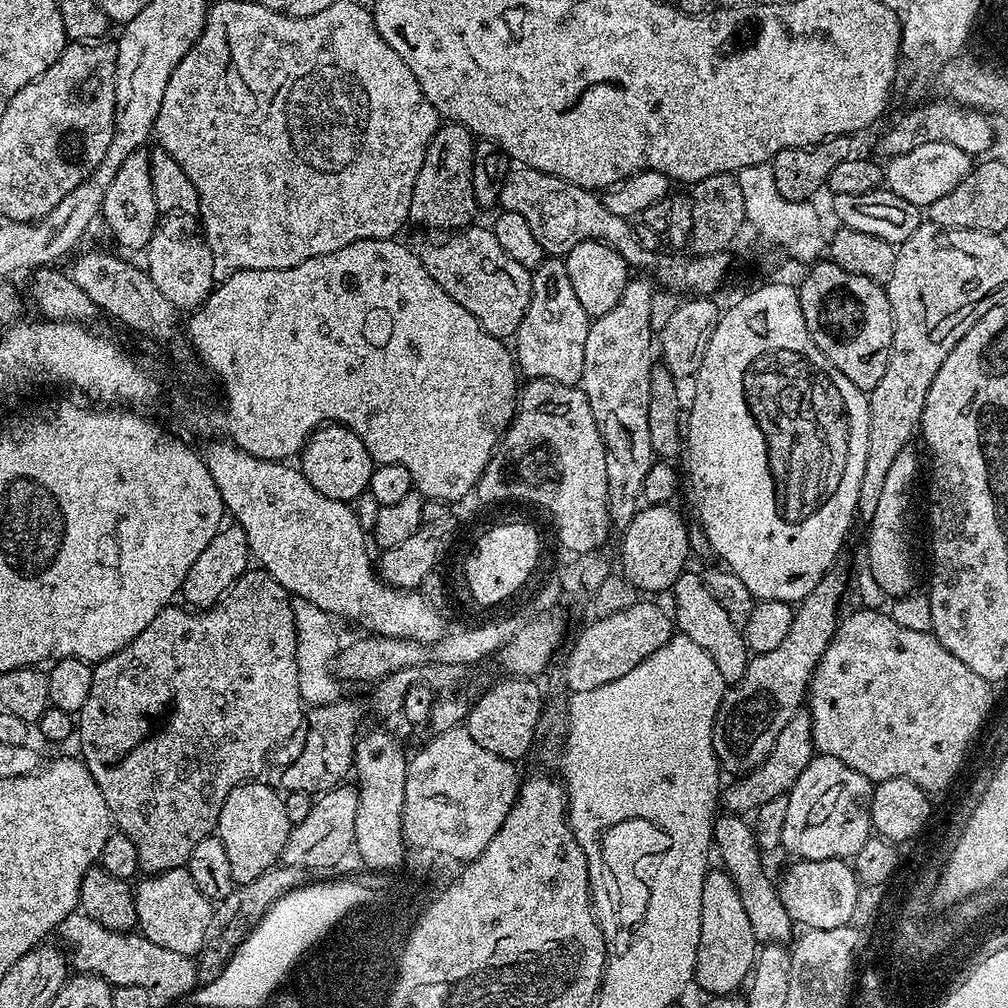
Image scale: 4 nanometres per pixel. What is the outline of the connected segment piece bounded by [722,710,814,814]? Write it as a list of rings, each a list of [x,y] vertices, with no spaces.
[[[801,710],[778,734],[778,742],[774,742],[774,750],[753,772],[741,775],[732,785],[725,787],[722,792],[722,804],[732,814],[752,814],[757,808],[761,808],[770,798],[778,798],[785,795],[798,782],[798,774],[806,770],[806,766],[812,761],[814,749],[812,746],[812,717],[807,711]]]

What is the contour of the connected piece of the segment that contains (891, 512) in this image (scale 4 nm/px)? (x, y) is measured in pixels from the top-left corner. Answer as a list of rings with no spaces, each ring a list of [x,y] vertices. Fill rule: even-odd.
[[[911,447],[904,448],[898,458],[894,458],[894,463],[886,474],[886,483],[882,486],[882,495],[878,498],[878,510],[874,510],[874,518],[866,524],[866,568],[874,574],[877,585],[888,598],[907,596],[917,587],[916,572],[912,569],[912,536],[908,533],[908,507],[912,504],[912,487],[916,484],[916,471],[919,470],[920,464],[912,451]]]

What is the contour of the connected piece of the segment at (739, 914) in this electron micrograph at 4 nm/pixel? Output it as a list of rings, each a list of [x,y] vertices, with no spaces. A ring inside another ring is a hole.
[[[709,871],[702,886],[702,930],[694,980],[697,985],[700,983],[708,994],[724,998],[735,993],[732,991],[749,979],[752,965],[756,962],[758,941],[750,926],[750,918],[746,918],[742,898],[736,893],[736,883],[727,871],[719,871]]]

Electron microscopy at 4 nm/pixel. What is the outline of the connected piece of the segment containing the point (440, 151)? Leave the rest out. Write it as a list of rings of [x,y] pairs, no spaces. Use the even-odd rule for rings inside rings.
[[[451,122],[441,125],[439,131],[436,132],[434,138],[431,139],[430,146],[427,147],[426,158],[423,159],[422,169],[418,172],[417,181],[414,182],[414,189],[411,195],[410,210],[408,211],[409,221],[414,225],[418,225],[428,230],[436,232],[444,232],[440,234],[448,234],[451,232],[461,231],[469,227],[473,223],[474,212],[478,210],[478,205],[473,194],[473,150],[475,148],[475,139],[473,133],[470,133],[461,124],[453,124]]]

